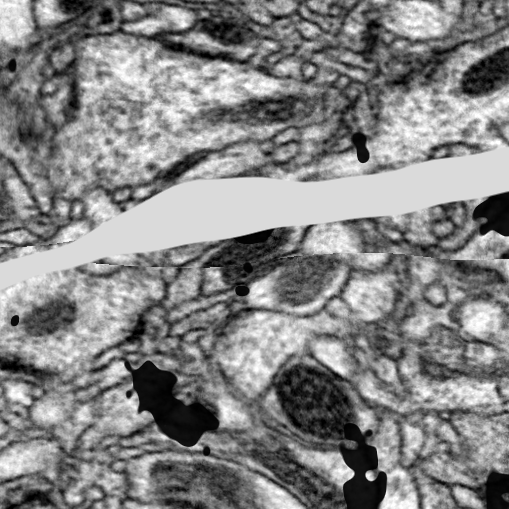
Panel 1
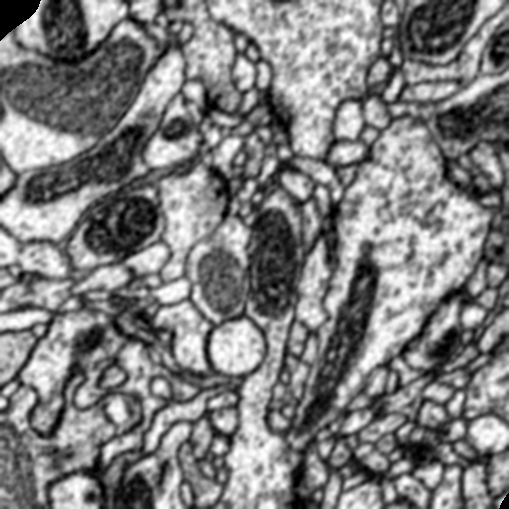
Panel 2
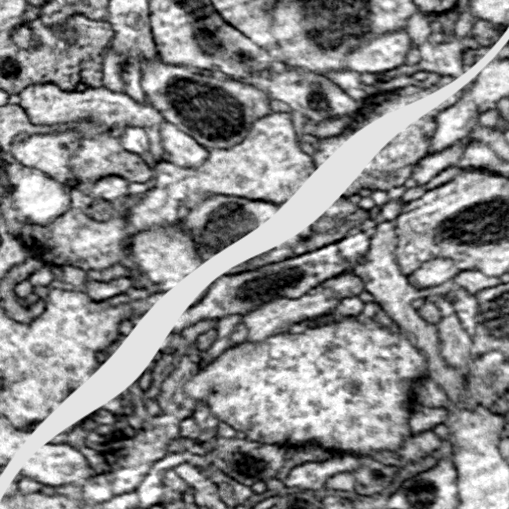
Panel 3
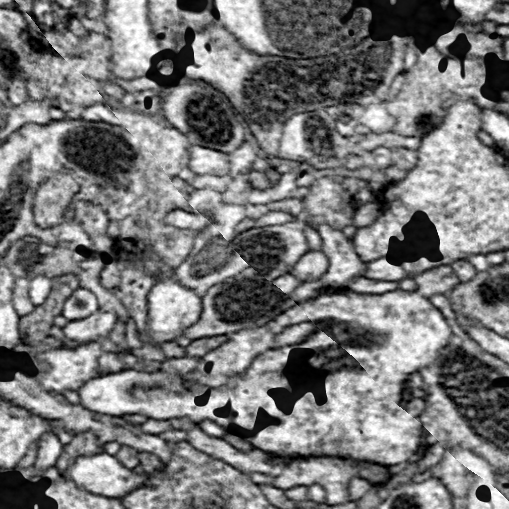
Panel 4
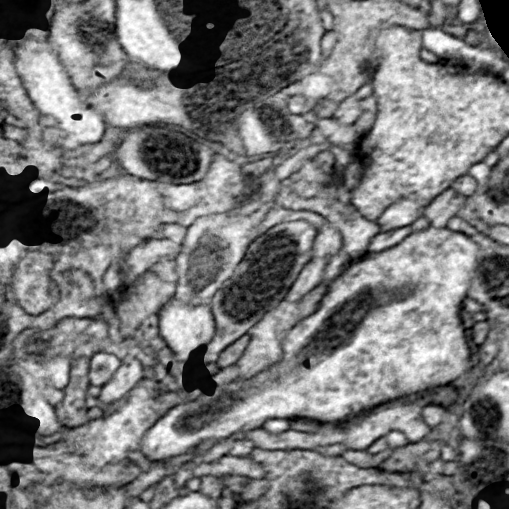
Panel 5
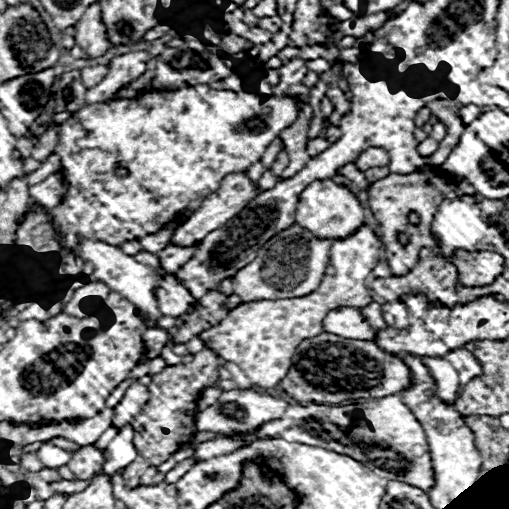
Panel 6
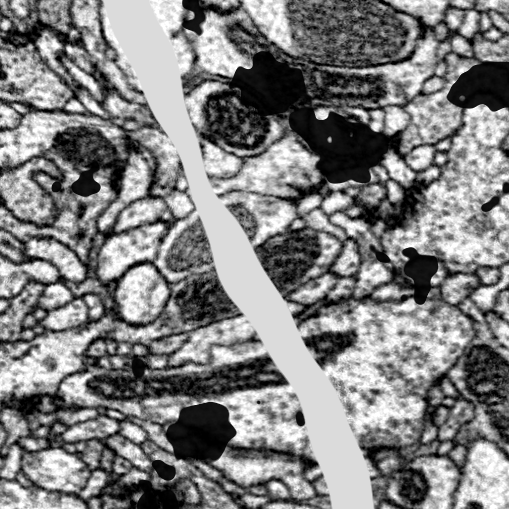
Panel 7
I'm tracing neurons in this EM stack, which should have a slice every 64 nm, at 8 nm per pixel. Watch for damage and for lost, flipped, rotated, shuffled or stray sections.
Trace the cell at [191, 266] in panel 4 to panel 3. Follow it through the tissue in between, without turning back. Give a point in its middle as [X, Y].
[221, 228]

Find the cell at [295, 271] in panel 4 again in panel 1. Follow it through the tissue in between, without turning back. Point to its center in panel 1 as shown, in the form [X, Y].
[185, 287]

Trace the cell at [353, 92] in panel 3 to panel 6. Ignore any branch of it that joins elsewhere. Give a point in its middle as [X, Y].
[217, 447]

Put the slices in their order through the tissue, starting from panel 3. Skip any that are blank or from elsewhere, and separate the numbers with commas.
3, 6, 1, 2, 7, 5, 4

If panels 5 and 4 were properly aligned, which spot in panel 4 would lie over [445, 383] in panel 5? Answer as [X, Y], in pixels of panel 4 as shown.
[383, 464]

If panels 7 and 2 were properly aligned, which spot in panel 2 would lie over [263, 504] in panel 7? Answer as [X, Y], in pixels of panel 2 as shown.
[482, 337]

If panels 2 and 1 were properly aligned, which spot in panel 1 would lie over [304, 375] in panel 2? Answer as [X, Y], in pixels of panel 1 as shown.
[315, 129]

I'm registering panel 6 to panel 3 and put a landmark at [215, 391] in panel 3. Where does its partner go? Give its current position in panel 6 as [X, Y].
[256, 119]

